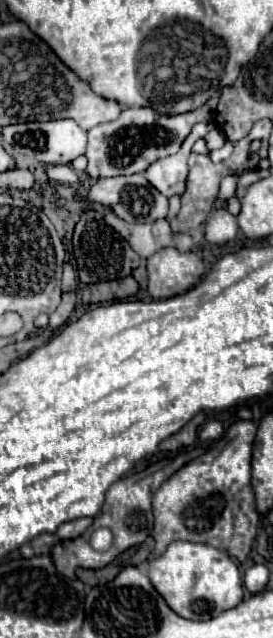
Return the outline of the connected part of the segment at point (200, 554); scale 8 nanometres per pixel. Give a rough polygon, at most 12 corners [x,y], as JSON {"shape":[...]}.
{"shape":[[174,541],[150,581],[184,619],[244,597],[228,553]]}

